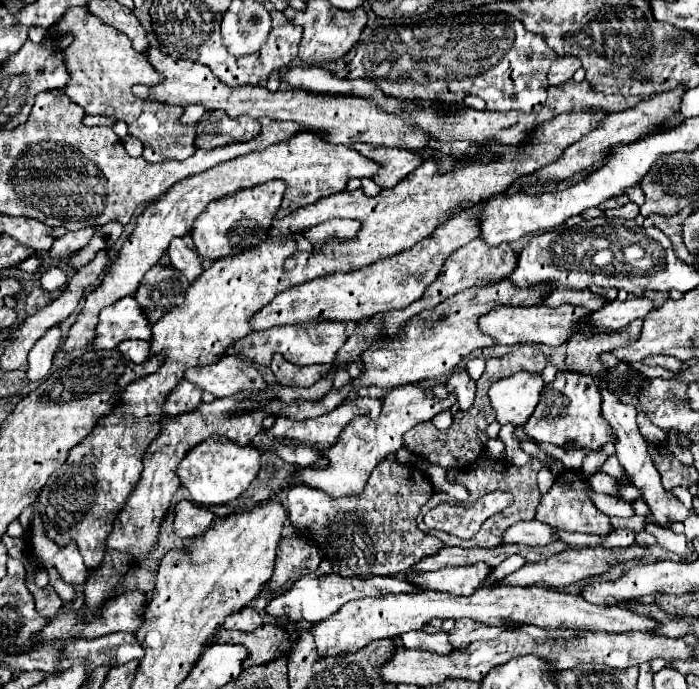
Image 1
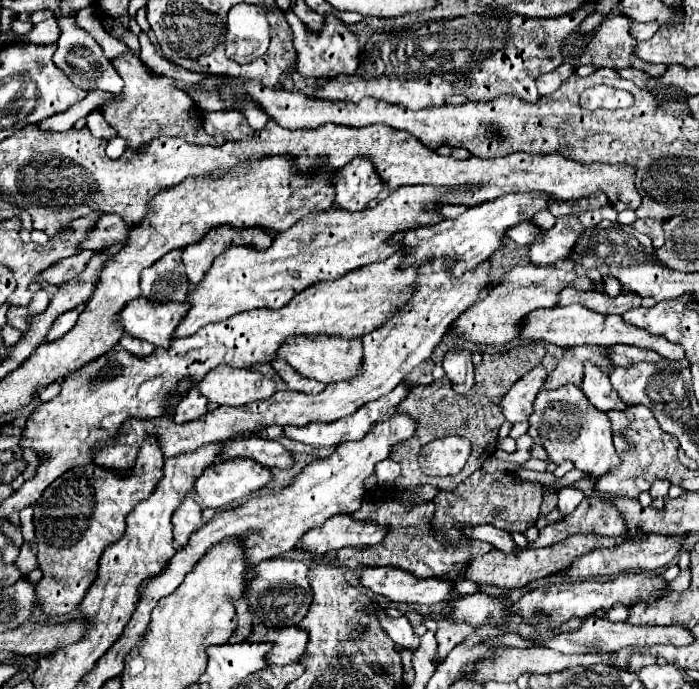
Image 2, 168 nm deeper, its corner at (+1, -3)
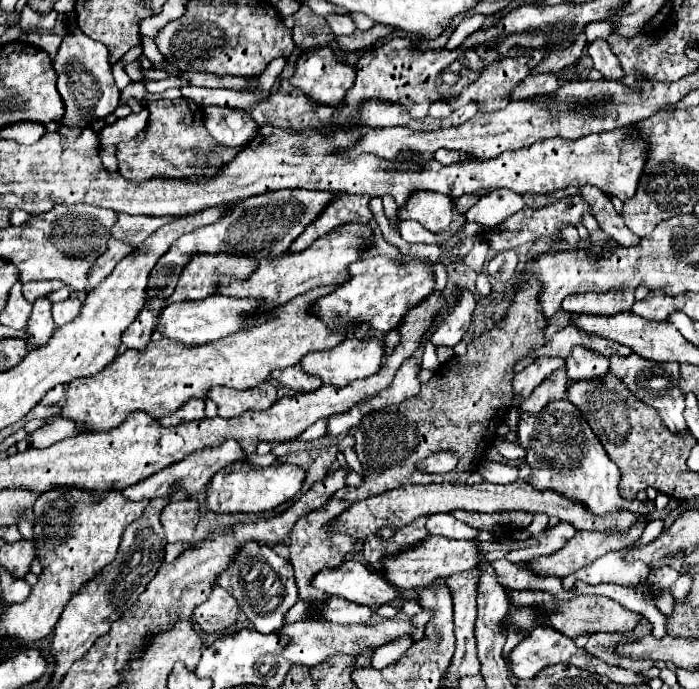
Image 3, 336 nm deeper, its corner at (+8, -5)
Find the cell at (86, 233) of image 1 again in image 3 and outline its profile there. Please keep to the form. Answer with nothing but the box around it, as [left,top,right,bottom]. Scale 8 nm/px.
[111,213,175,247]

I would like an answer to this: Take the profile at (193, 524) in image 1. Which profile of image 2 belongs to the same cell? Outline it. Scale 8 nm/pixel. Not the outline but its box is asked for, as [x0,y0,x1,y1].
[172,499,202,545]

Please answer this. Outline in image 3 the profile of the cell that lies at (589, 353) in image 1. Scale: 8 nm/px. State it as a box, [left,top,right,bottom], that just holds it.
[521,367,569,413]

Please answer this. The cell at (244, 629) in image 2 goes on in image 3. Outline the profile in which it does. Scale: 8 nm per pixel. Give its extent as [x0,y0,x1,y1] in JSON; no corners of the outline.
[195,585,239,635]

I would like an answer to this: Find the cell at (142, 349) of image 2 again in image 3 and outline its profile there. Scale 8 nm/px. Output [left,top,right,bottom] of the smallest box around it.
[121,303,157,349]

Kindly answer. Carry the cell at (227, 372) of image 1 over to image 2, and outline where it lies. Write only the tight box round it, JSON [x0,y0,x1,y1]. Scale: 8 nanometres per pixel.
[198,369,276,405]

